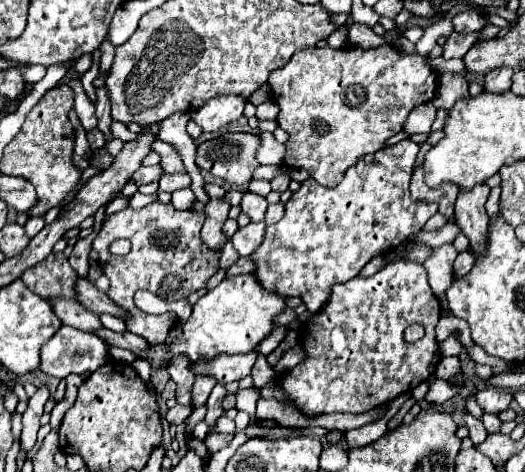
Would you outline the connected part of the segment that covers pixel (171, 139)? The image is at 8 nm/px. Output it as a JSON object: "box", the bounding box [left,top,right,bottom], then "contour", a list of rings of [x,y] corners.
{"box":[159,112,209,202],"contour":[[[177,112],[177,114],[169,116],[167,120],[163,120],[163,122],[161,122],[159,138],[161,138],[163,142],[171,144],[171,146],[177,150],[179,158],[181,158],[183,164],[185,164],[187,174],[189,174],[191,180],[193,180],[191,190],[195,192],[195,196],[197,196],[201,202],[205,202],[205,200],[209,200],[209,196],[207,196],[205,190],[203,190],[205,180],[203,180],[203,176],[201,176],[201,172],[199,172],[199,168],[197,168],[197,164],[195,164],[195,142],[193,142],[193,138],[191,138],[191,136],[187,134],[187,130],[185,130],[185,124],[187,124],[187,120],[189,120],[189,114],[191,114],[191,112]]]}

